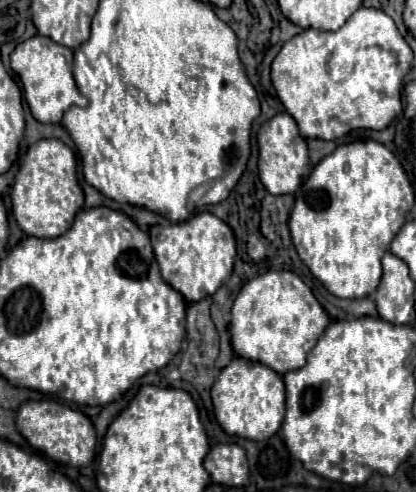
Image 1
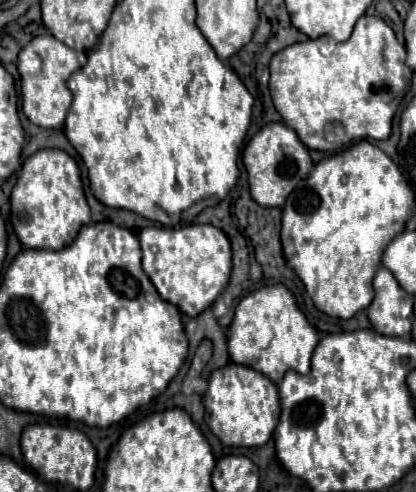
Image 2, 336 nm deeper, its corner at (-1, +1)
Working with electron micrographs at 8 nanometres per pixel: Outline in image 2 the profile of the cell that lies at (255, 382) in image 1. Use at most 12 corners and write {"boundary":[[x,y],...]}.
{"boundary":[[232,362],[212,372],[206,424],[226,446],[266,444],[276,384]]}

